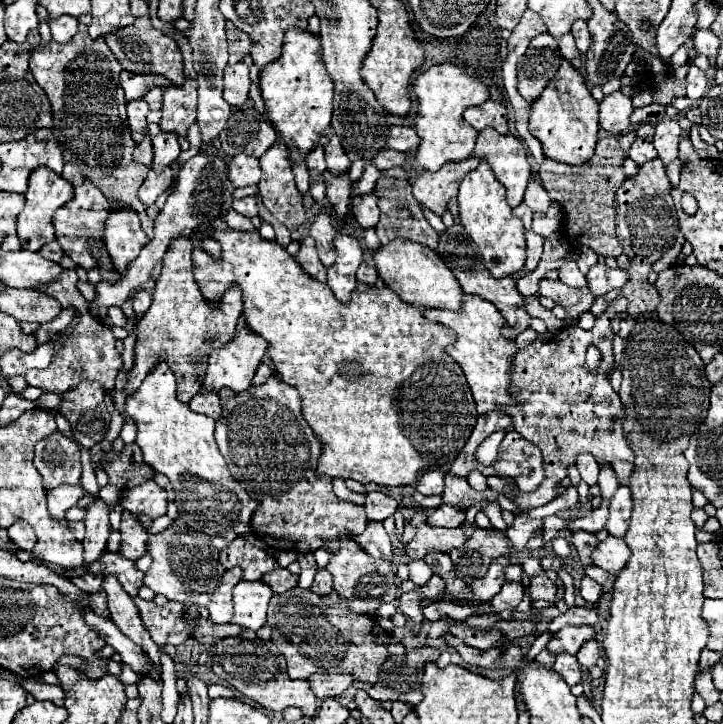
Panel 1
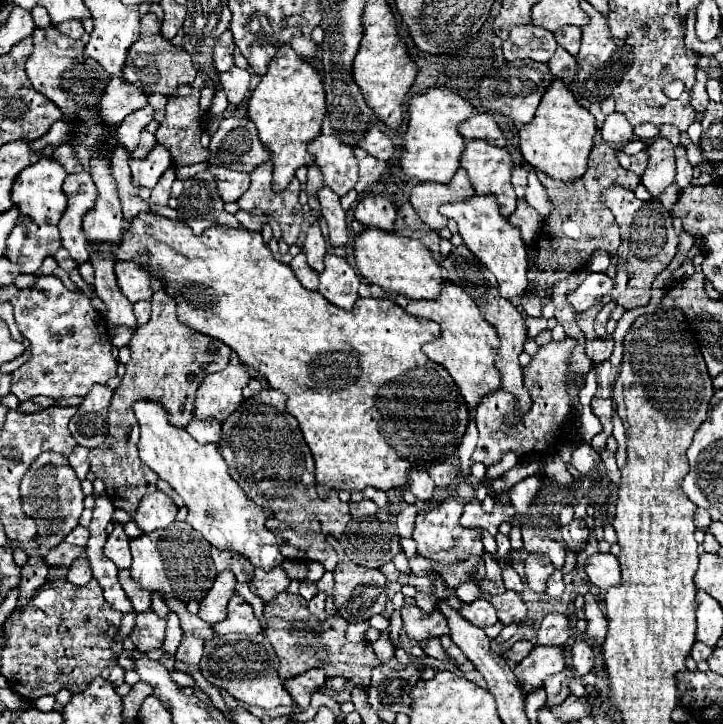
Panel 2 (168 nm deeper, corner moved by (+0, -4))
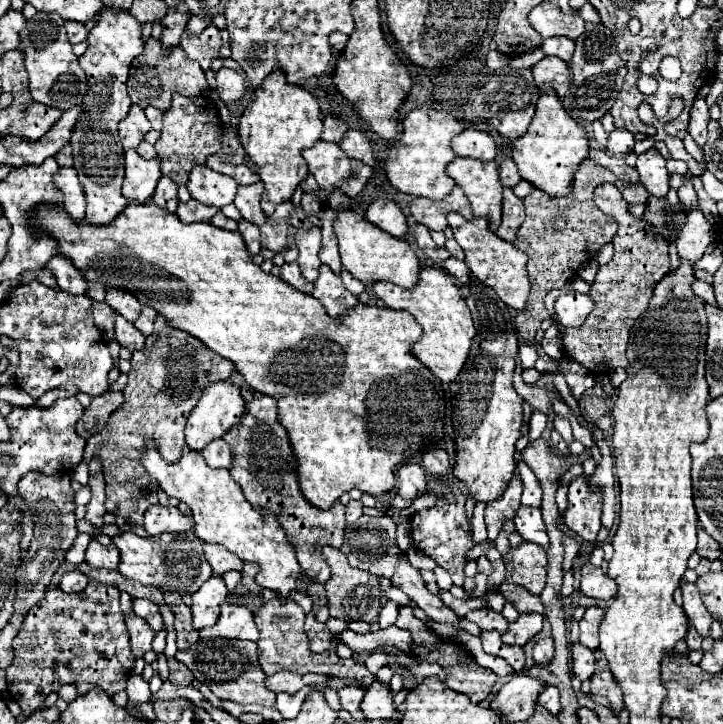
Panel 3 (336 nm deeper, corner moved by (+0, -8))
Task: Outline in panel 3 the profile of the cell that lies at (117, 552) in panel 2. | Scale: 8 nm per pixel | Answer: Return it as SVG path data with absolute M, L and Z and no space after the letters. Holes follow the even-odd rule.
M97 541L89 543L89 549L85 553L85 563L91 569L117 569L119 565L119 553L115 547L101 547Z

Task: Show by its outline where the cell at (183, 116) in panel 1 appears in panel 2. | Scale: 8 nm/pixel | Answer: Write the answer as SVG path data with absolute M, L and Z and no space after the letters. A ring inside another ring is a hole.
M182 85L173 97L167 101L167 115L161 127L157 129L155 137L157 143L167 147L173 155L175 165L191 165L191 163L201 163L209 159L209 151L203 149L201 145L201 127L203 127L203 115L199 111L200 91L191 88L189 85Z

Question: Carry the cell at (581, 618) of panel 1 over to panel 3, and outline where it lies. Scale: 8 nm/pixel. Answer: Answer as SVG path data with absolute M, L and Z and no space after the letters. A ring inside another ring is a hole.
M547 637L547 639L541 639L533 647L533 661L535 661L535 665L543 667L543 665L551 663L551 659L553 659L553 639Z

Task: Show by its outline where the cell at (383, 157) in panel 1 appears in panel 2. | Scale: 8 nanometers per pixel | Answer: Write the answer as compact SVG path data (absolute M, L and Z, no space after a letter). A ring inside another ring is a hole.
M361 147L355 149L355 157L359 161L359 181L357 181L355 189L361 193L363 189L367 189L373 181L377 181L381 177L381 173L387 167L387 163L381 161L381 159L377 159L377 157L373 157L373 155L369 155Z

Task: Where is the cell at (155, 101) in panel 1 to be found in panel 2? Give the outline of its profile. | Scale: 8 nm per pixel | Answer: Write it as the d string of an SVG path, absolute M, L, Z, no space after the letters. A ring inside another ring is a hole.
M155 93L155 95L149 97L149 105L155 109L155 121L157 123L161 123L165 119L165 103L167 103L167 97L165 95Z

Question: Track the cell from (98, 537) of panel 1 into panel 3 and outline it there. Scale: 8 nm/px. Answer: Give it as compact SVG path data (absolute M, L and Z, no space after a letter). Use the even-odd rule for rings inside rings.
M71 571L71 573L65 573L59 581L59 589L61 591L67 591L67 593L79 593L87 587L87 575L83 575L81 571Z

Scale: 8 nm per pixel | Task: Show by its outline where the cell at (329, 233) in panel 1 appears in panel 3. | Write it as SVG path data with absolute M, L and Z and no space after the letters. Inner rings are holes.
M317 227L297 229L295 241L299 247L299 269L307 281L315 281L319 277L319 247L321 247L321 231Z

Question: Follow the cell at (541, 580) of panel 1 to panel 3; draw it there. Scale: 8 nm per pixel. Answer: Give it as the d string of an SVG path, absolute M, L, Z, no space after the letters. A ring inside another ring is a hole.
M523 541L519 547L509 547L509 551L503 553L503 563L509 583L521 585L533 595L541 595L547 581L547 557L539 545Z

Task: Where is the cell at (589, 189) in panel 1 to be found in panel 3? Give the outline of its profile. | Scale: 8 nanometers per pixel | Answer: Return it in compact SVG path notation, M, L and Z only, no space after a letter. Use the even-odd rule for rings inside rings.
M589 157L581 163L579 171L575 173L575 183L573 189L567 197L549 197L547 193L533 189L525 199L525 221L517 231L517 241L515 247L521 249L529 261L527 261L527 273L529 273L529 281L531 281L531 293L529 293L529 301L525 307L525 313L543 321L545 317L549 317L547 309L545 309L545 295L551 289L561 289L567 281L569 275L575 275L575 271L579 269L579 265L587 263L589 259L593 259L593 255L613 239L615 231L617 231L617 223L613 221L613 217L603 215L601 211L597 211L597 205L593 203L593 191L599 183L617 183L619 191L623 193L623 199L627 203L645 203L649 193L641 183L623 183L619 179L615 179L615 175L609 175L607 169L595 165Z

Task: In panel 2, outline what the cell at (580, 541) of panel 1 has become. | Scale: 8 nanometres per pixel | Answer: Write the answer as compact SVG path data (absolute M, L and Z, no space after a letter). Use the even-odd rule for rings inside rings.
M571 521L569 525L561 527L561 531L563 531L565 545L571 547L571 549L581 549L587 543L589 529L587 529L585 521Z

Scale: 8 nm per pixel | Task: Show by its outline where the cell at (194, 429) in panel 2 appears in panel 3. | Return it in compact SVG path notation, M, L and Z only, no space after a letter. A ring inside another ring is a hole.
M223 439L211 441L211 443L201 451L201 455L205 457L205 461L207 461L207 465L209 465L211 469L219 469L219 467L231 469L231 449L223 443Z

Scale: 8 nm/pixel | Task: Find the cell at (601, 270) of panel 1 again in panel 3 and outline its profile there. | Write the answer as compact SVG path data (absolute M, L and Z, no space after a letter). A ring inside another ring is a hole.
M565 293L561 297L557 297L555 301L555 319L553 323L559 329L565 327L579 327L587 315L591 313L591 299L589 295L581 295L581 293Z

